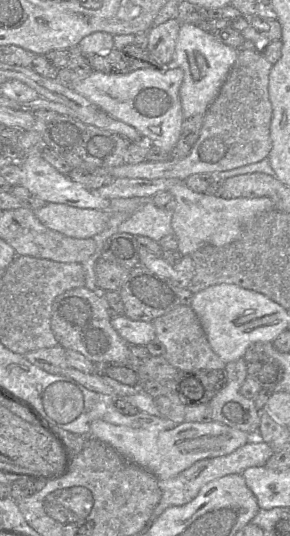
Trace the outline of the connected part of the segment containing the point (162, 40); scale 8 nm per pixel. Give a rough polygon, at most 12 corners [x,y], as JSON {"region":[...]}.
{"region":[[173,18],[147,31],[147,51],[173,64],[181,23]]}

